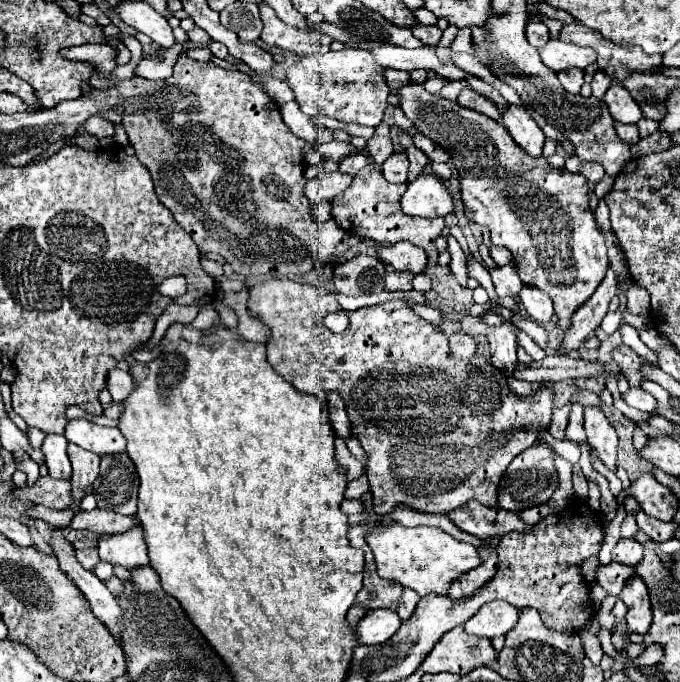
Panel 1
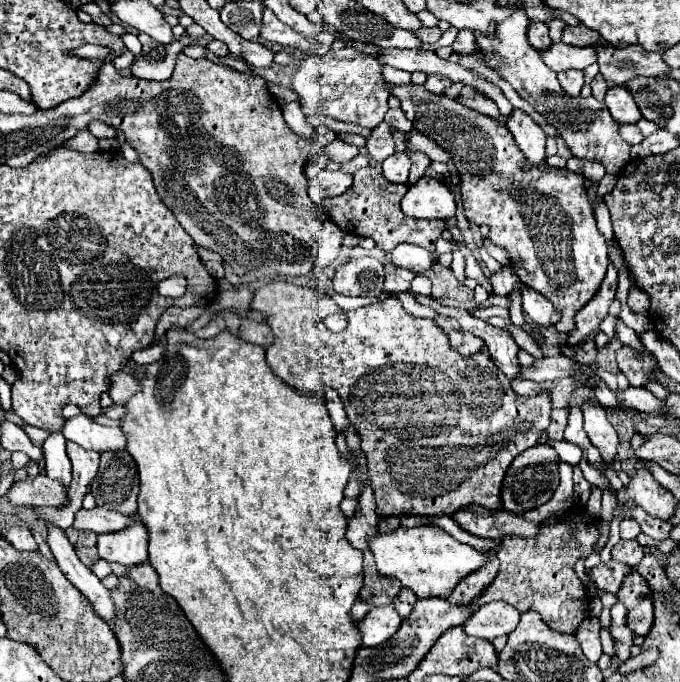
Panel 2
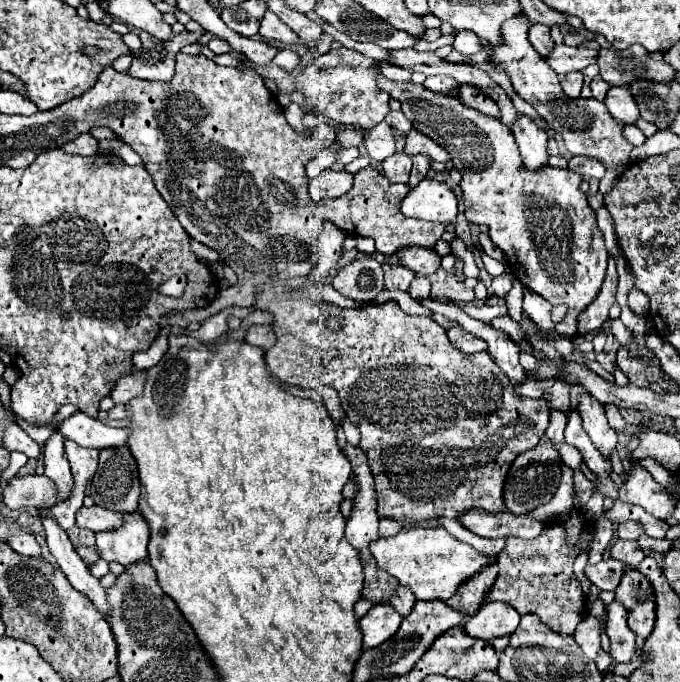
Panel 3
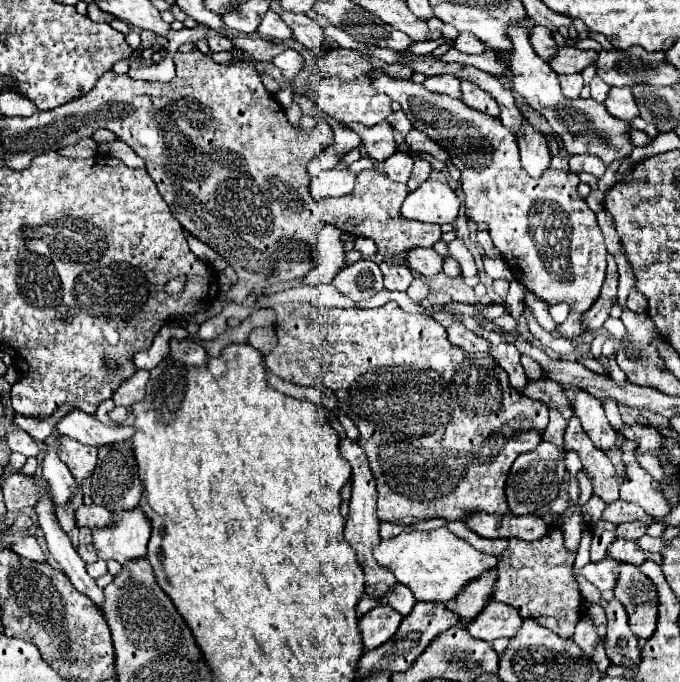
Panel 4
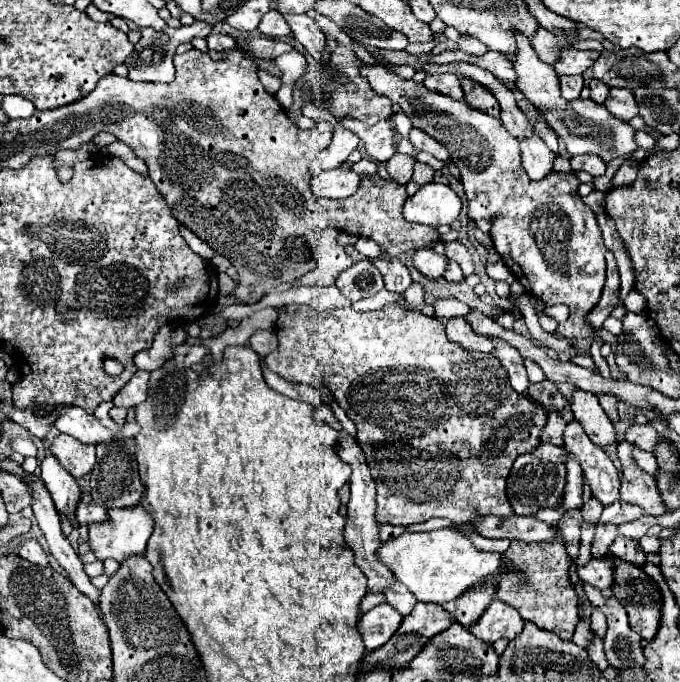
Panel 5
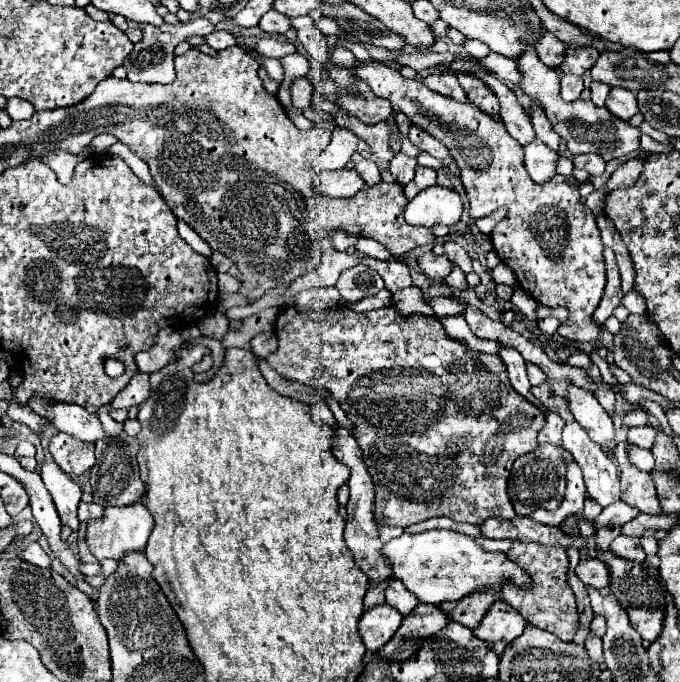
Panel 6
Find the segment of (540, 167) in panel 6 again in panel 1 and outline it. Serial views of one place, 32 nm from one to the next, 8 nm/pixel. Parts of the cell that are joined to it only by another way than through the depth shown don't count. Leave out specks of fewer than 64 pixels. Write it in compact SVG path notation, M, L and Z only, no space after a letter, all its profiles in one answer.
M506 104L500 110L502 124L514 138L514 142L526 150L530 156L542 156L542 146L544 146L544 132L532 118L532 114L520 104Z

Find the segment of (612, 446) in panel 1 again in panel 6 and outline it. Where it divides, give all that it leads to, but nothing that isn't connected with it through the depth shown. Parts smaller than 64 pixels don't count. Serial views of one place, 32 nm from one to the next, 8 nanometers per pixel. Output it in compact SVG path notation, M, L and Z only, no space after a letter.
M570 386L568 402L570 402L570 412L574 414L574 420L586 430L590 440L594 440L600 446L606 446L614 440L612 418L604 412L604 408L598 404L592 392L582 390L578 386Z

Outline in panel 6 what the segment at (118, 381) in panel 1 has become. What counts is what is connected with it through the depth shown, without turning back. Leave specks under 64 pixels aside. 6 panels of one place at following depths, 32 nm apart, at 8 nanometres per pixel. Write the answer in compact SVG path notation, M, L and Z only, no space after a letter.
M136 372L128 382L128 386L112 400L111 409L129 409L132 406L138 406L148 398L148 394L150 394L148 374Z

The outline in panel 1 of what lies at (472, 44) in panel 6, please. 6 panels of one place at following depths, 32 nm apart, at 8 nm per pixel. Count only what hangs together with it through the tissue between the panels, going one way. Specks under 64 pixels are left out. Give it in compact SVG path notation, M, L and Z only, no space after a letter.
M460 28L456 38L452 40L450 48L454 52L470 52L472 50L472 36L470 36L470 28Z

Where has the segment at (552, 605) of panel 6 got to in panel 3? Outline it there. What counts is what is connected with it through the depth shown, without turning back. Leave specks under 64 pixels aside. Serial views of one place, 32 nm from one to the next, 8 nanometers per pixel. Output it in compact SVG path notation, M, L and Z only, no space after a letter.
M558 518L546 522L542 534L532 540L508 536L504 550L496 556L500 572L496 582L486 594L486 602L506 602L514 606L520 614L534 612L540 620L558 634L574 634L578 622L588 614L588 602L582 592L582 586L572 570L574 560L582 552L582 546L588 544L588 550L594 540L594 526L584 520L578 542L568 544L566 528Z

